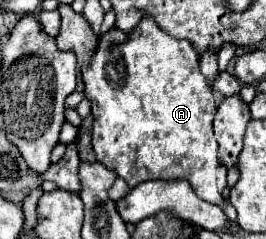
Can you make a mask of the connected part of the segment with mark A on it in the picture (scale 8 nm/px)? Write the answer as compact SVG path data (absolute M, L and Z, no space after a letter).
M150 18L140 20L132 34L124 34L118 28L100 36L100 44L88 68L82 70L82 80L86 84L84 94L92 106L92 148L96 160L120 178L126 180L130 188L146 180L188 180L194 192L212 204L218 204L230 222L234 222L234 206L226 204L216 188L216 138L212 132L212 120L216 114L216 102L208 88L206 78L198 66L198 54L194 46L184 40L170 38L158 24Z

